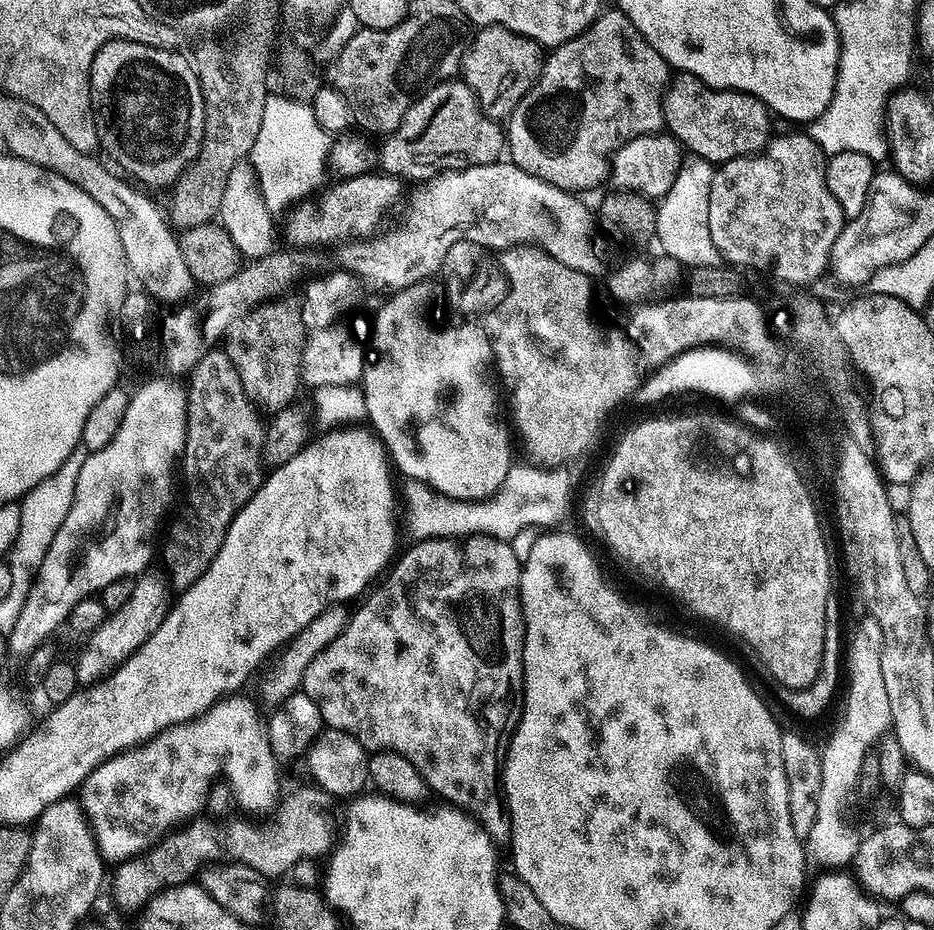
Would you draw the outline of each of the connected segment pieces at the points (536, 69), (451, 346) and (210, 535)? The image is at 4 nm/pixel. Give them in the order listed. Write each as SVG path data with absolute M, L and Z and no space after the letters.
M497 24L481 27L477 32L480 33L471 37L464 53L462 79L476 92L481 110L492 120L504 122L520 99L536 85L542 67L542 48L535 40Z
M429 278L414 286L395 289L389 295L392 297L377 310L376 321L372 324L372 349L370 347L367 349L362 379L362 391L368 411L366 420L367 423L370 422L376 427L375 435L384 445L395 471L399 475L401 472L401 477L428 484L435 492L440 492L443 496L449 496L455 500L487 500L502 486L506 474L514 467L514 460L512 460L514 440L510 435L510 428L506 420L506 425L504 425L504 420L500 417L500 400L496 397L495 386L492 385L492 376L494 380L492 344L488 341L485 329L483 327L475 328L472 325L475 323L472 322L464 322L461 328L435 328L432 325L432 303L435 302L436 295L439 297L441 292L441 285L435 279Z
M211 350L202 358L196 366L191 370L186 380L188 390L188 413L186 414L186 442L184 443L184 454L182 457L182 472L184 468L184 505L180 508L180 513L176 517L173 515L172 520L172 536L168 536L164 540L164 564L168 567L167 579L170 581L171 587L176 590L183 590L190 587L194 582L198 582L198 578L202 578L202 574L210 566L210 562L214 562L214 558L218 554L218 550L222 546L222 542L226 538L226 534L230 530L230 526L234 522L236 515L242 510L242 506L246 506L246 502L250 502L252 495L259 490L262 483L262 471L260 472L260 460L265 459L264 442L266 439L265 421L260 421L261 413L248 400L246 393L243 392L242 382L239 381L238 371L230 362L230 358L223 350Z

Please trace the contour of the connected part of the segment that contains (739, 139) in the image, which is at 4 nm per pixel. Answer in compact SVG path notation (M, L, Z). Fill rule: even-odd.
M688 72L673 75L664 90L664 128L691 155L709 160L713 166L737 160L739 156L754 156L757 152L763 152L773 135L768 119L770 113L767 106L748 92L711 88Z

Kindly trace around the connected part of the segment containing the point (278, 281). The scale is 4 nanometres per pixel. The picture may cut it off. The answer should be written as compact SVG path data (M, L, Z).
M275 250L268 256L249 259L226 282L218 282L212 293L212 309L203 313L202 334L209 342L218 341L237 323L261 304L267 304L293 291L292 283L300 276L303 268L312 264L313 253L308 250Z

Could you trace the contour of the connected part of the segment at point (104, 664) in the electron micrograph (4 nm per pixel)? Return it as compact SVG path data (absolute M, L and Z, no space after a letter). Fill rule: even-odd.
M141 575L136 580L129 600L123 603L121 609L109 611L102 626L98 626L98 630L94 630L91 636L87 637L85 644L88 645L81 650L80 657L74 660L76 679L81 685L95 684L97 680L107 676L114 665L123 663L128 656L133 656L142 646L142 642L146 642L146 638L150 638L150 634L154 634L154 630L162 626L170 607L170 588L163 579L160 581L152 575Z

